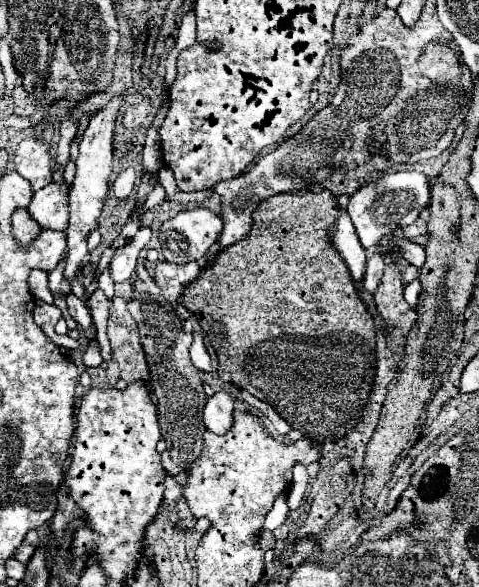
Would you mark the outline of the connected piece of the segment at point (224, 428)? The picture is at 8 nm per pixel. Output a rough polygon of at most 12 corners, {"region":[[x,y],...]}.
{"region":[[215,393],[205,405],[203,421],[211,433],[233,425],[233,399]]}

